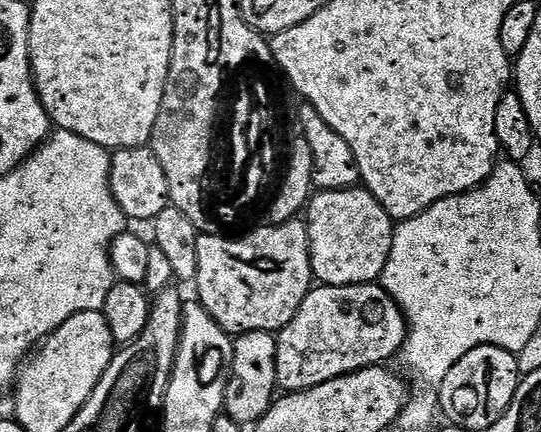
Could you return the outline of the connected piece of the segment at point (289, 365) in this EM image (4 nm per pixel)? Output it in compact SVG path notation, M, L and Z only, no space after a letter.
M368 284L365 286L325 286L316 285L305 296L301 308L297 308L297 316L277 334L277 386L280 391L294 392L296 390L308 390L317 384L325 384L334 378L340 378L346 374L356 374L359 370L364 370L370 366L390 363L390 358L400 353L403 349L403 342L407 339L407 320L403 316L402 310L386 292L383 291L382 285Z

